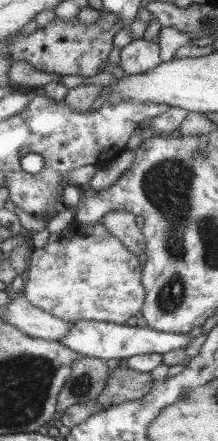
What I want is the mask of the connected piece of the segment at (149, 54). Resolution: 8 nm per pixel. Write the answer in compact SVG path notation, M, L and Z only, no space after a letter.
M132 39L128 45L118 49L118 52L119 66L124 74L142 73L161 62L156 40Z

